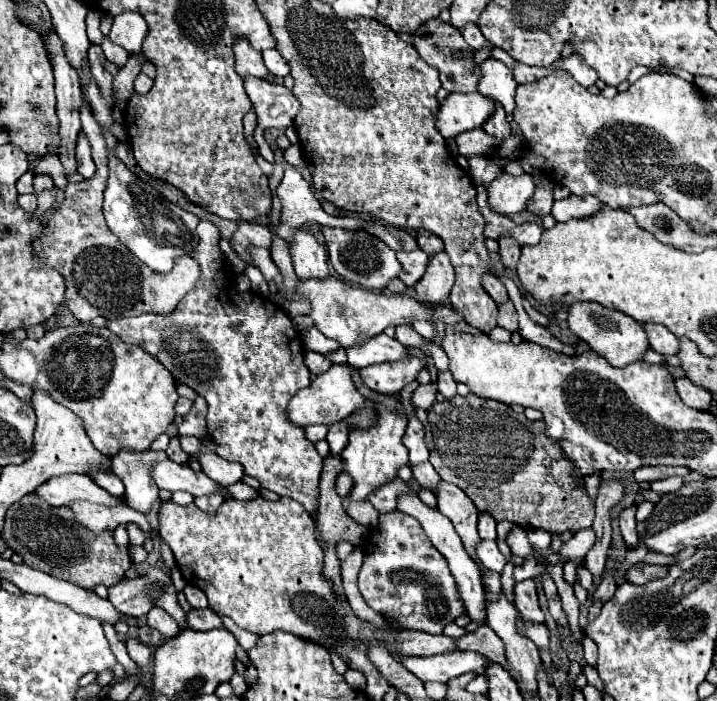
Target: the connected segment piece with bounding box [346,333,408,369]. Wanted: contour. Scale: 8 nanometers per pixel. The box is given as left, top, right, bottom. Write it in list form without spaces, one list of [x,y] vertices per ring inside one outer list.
[[[384,333],[372,337],[372,341],[364,341],[364,345],[354,345],[352,349],[346,349],[346,353],[348,353],[348,363],[356,369],[408,357],[406,347],[398,343],[394,337],[388,337]]]

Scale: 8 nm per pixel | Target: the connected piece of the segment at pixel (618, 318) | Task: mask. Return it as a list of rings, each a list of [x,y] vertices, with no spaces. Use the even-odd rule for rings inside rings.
[[[572,303],[568,309],[568,327],[584,339],[598,355],[602,355],[612,367],[626,367],[634,361],[640,361],[644,353],[650,349],[644,327],[632,317],[606,309],[598,303]]]

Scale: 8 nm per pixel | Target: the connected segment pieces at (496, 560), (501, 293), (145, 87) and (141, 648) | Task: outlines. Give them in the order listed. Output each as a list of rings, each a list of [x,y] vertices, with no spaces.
[[[480,539],[480,545],[476,545],[476,557],[480,557],[480,563],[486,569],[492,569],[496,573],[502,573],[504,565],[506,565],[504,555],[500,553],[496,541],[484,541],[484,539]]]
[[[486,273],[486,275],[484,275],[484,289],[488,291],[488,295],[490,295],[498,305],[508,301],[508,293],[506,293],[504,283],[502,283],[498,277],[494,277],[492,273]]]
[[[140,73],[140,75],[136,77],[136,81],[134,81],[134,91],[140,93],[140,95],[144,95],[144,93],[148,93],[148,91],[152,89],[152,85],[154,85],[154,81],[152,81],[148,75]]]
[[[126,639],[126,649],[128,649],[128,655],[144,669],[148,667],[148,663],[152,661],[152,653],[148,649],[148,645],[140,643],[138,639]]]

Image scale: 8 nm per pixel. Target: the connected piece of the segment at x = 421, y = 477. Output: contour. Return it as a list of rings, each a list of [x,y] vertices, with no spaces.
[[[428,461],[418,463],[418,465],[410,465],[410,469],[412,469],[412,475],[416,477],[416,481],[420,485],[424,485],[424,487],[428,487],[428,485],[432,487],[432,485],[436,485],[440,481],[438,473],[434,473],[434,467]]]

